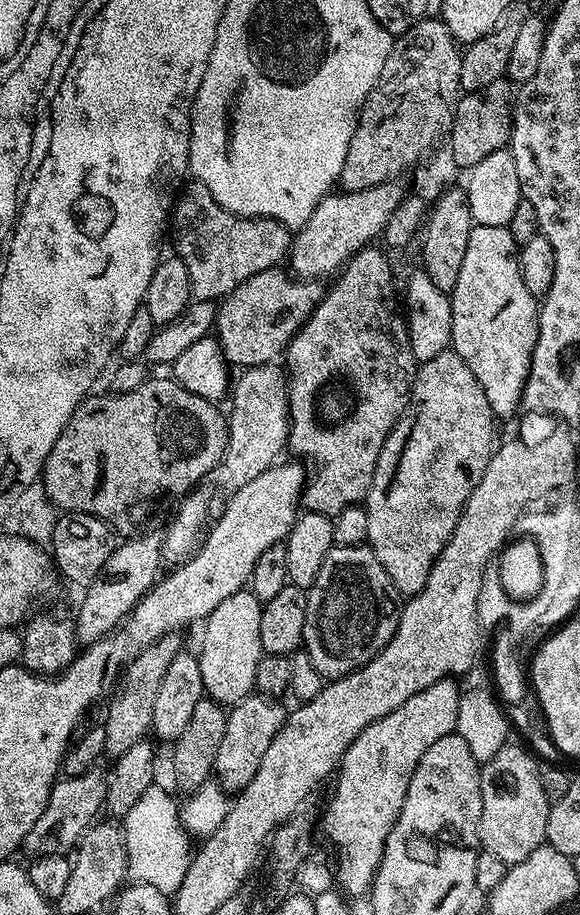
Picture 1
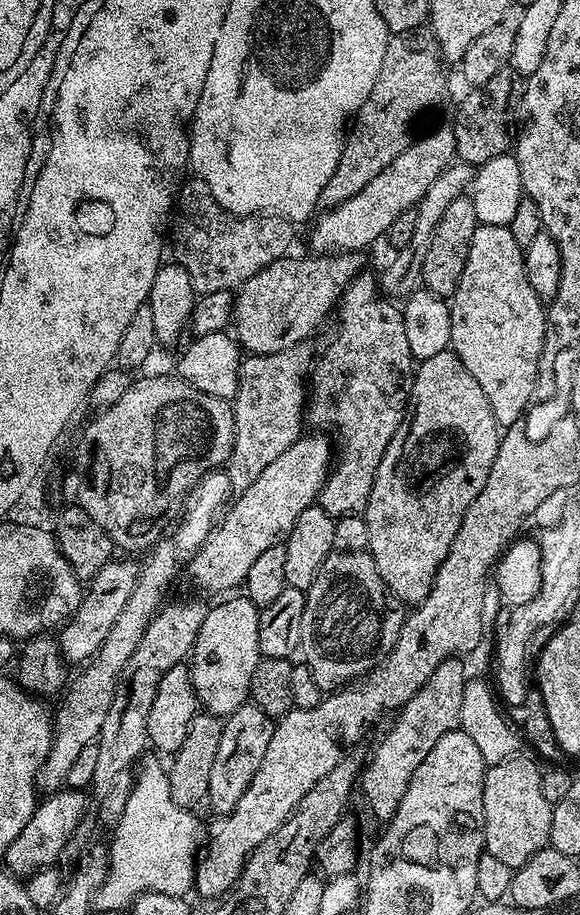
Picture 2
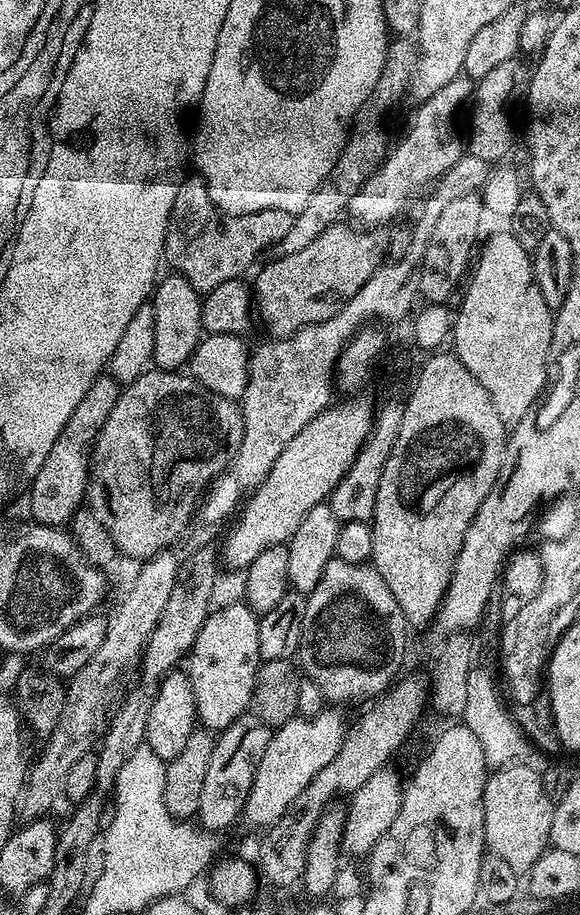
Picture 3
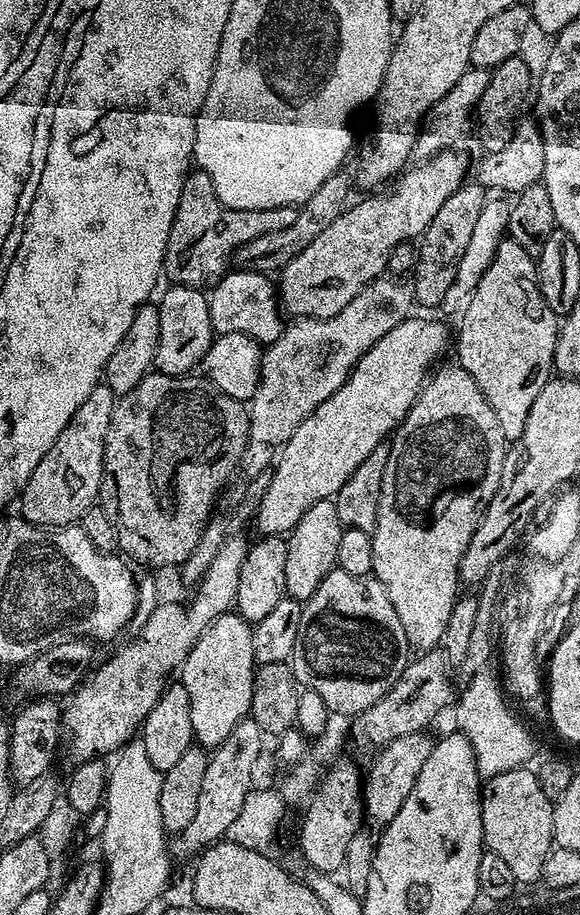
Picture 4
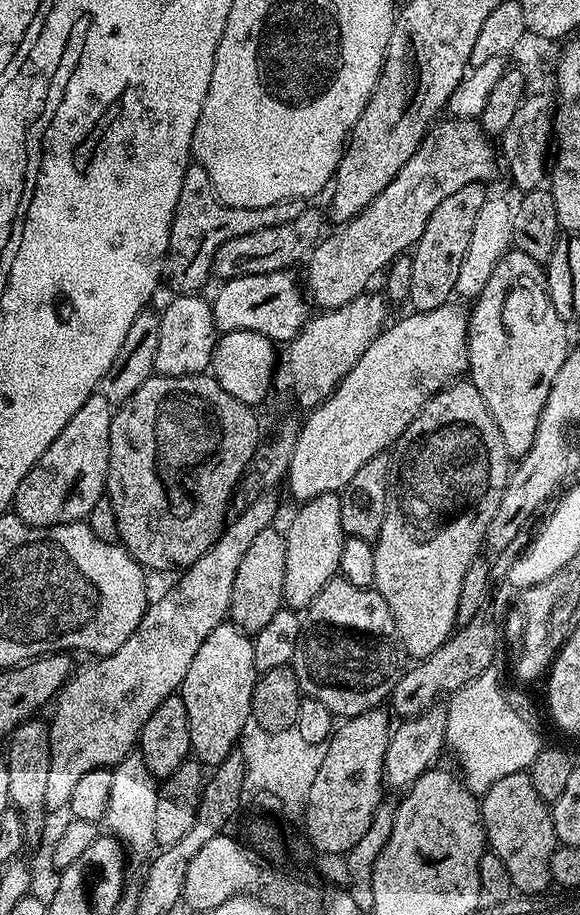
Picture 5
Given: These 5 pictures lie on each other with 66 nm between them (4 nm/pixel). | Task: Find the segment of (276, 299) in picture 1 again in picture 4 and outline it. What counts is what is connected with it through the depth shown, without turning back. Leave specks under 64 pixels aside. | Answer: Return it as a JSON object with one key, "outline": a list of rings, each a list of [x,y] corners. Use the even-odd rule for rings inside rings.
{"outline":[[[460,150],[439,152],[437,156],[417,165],[417,168],[409,167],[385,196],[372,194],[369,195],[372,196],[369,200],[364,200],[361,204],[353,203],[345,207],[344,213],[334,218],[334,222],[330,222],[330,226],[326,226],[326,230],[322,230],[322,234],[318,234],[318,238],[314,238],[314,242],[310,242],[310,246],[302,250],[302,254],[298,254],[298,258],[290,258],[288,265],[280,269],[278,295],[283,311],[289,317],[328,319],[338,314],[367,284],[385,275],[387,260],[399,243],[412,242],[424,235],[426,226],[434,222],[434,214],[438,214],[439,208],[446,203],[446,198],[450,198],[450,194],[454,194],[454,190],[458,190],[461,184],[465,183],[470,172],[470,160],[464,157]]]}

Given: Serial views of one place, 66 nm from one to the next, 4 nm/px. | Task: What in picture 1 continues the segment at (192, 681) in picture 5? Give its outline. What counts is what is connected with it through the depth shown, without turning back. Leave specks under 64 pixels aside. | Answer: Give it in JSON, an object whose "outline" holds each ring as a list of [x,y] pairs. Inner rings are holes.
{"outline":[[[241,590],[230,594],[226,602],[214,606],[207,620],[203,621],[204,641],[200,644],[198,655],[202,666],[202,686],[207,699],[225,706],[235,706],[241,700],[253,695],[258,674],[258,662],[262,655],[260,631],[262,630],[262,601],[250,590]]]}

